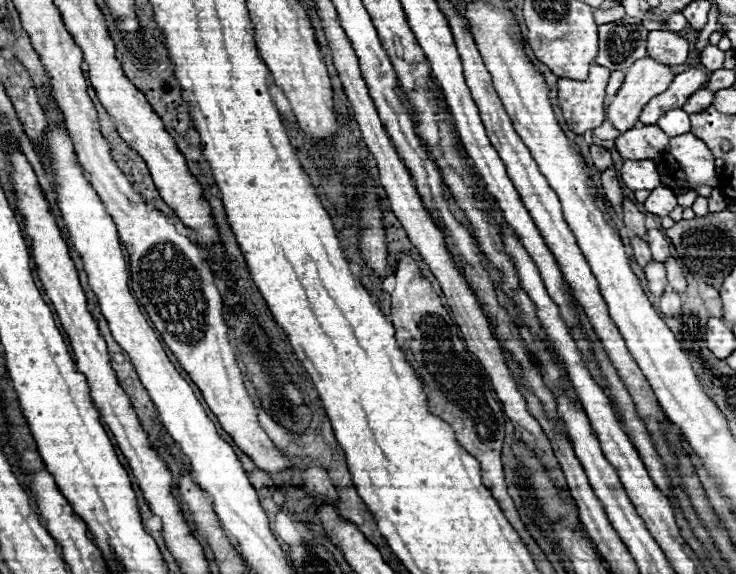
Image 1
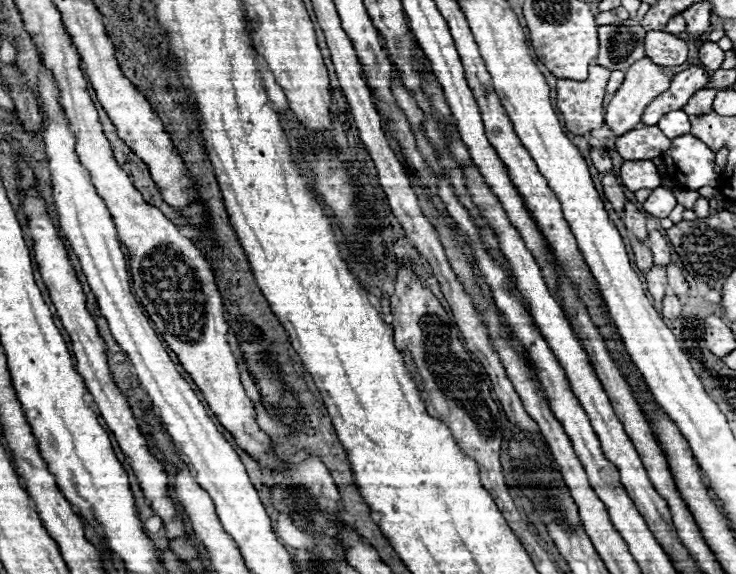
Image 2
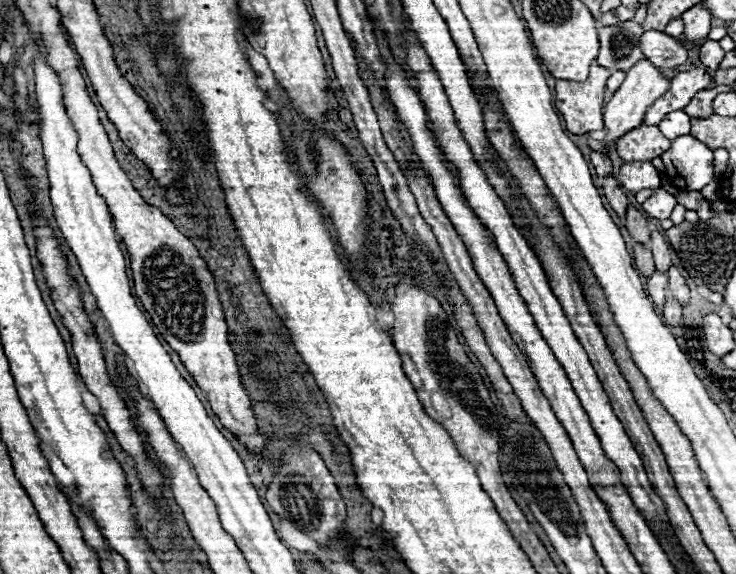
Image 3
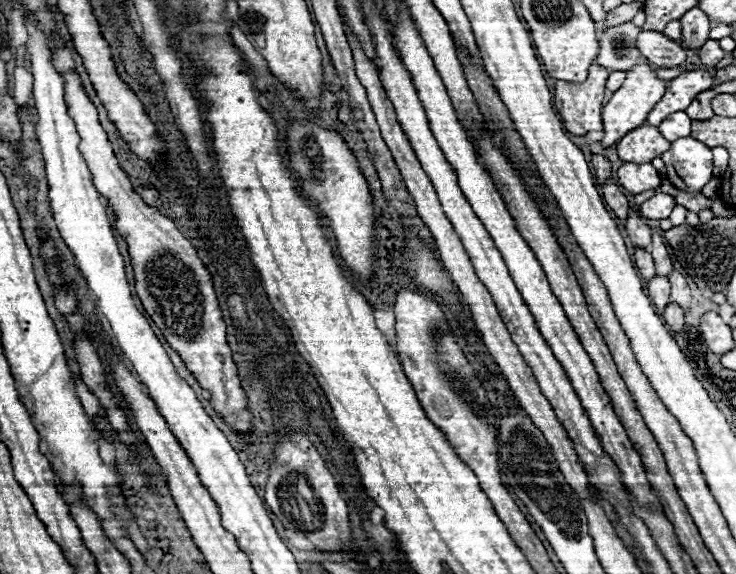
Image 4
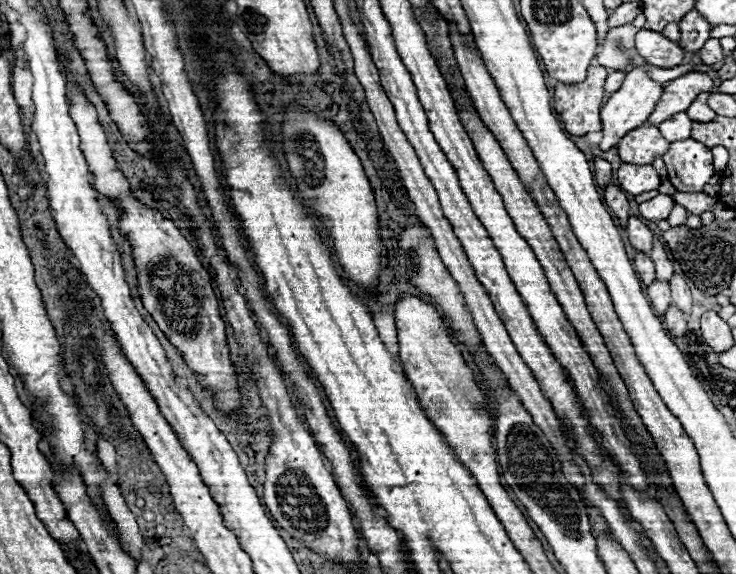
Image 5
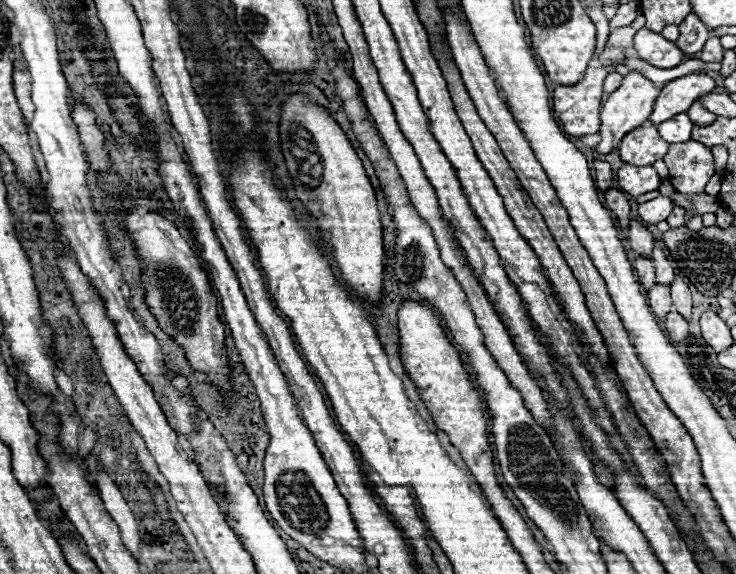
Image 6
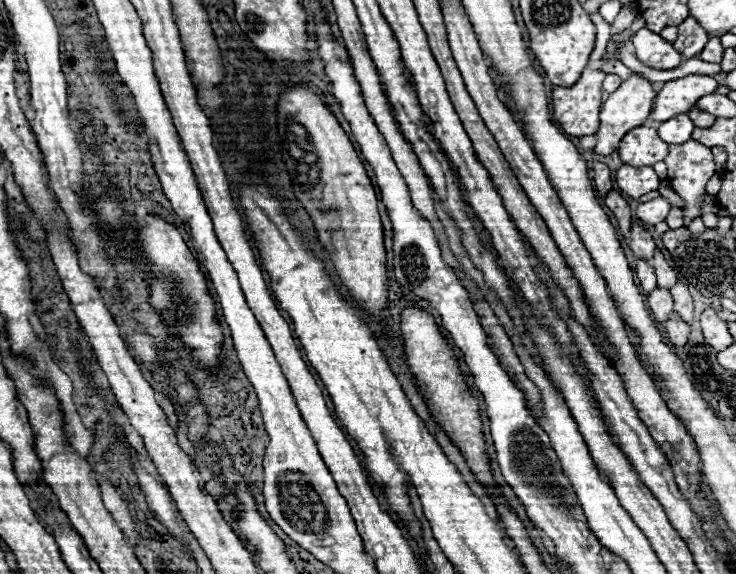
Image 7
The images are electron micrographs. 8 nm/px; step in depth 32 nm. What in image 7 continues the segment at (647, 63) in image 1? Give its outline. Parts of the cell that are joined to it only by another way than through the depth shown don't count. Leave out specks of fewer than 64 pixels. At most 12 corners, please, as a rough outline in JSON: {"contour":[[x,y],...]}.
{"contour":[[638,76],[602,104],[594,152],[610,156],[650,116],[656,90]]}

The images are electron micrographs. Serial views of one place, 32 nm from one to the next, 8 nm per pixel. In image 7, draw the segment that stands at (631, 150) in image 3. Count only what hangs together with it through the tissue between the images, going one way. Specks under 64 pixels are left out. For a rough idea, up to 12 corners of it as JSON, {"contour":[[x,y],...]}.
{"contour":[[656,128],[630,130],[618,148],[624,164],[654,166],[668,156]]}

